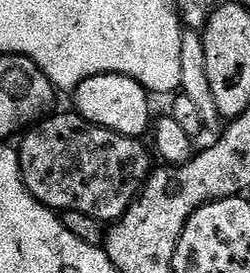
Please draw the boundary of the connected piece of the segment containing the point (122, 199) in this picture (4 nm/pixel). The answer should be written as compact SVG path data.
M51 113L40 119L17 143L21 177L29 193L38 203L44 203L56 213L76 211L85 213L104 225L116 223L129 209L151 175L153 155L148 144L146 147L144 140L134 135L113 133L113 129L93 125L84 115L78 113L55 114Z

